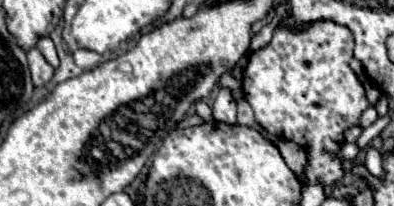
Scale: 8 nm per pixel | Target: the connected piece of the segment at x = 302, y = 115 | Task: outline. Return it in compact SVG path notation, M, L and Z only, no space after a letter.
M317 21L317 23L307 25L301 33L293 33L283 27L275 29L271 43L265 45L263 49L253 51L249 65L245 69L243 97L253 107L255 121L263 129L267 129L271 135L283 137L283 139L293 141L307 149L309 165L305 169L305 179L303 179L305 185L319 183L319 181L323 181L325 185L331 185L343 177L341 159L335 153L337 153L339 145L345 141L343 139L345 129L359 125L361 113L369 107L365 89L349 67L351 57L353 57L351 31L333 21Z

